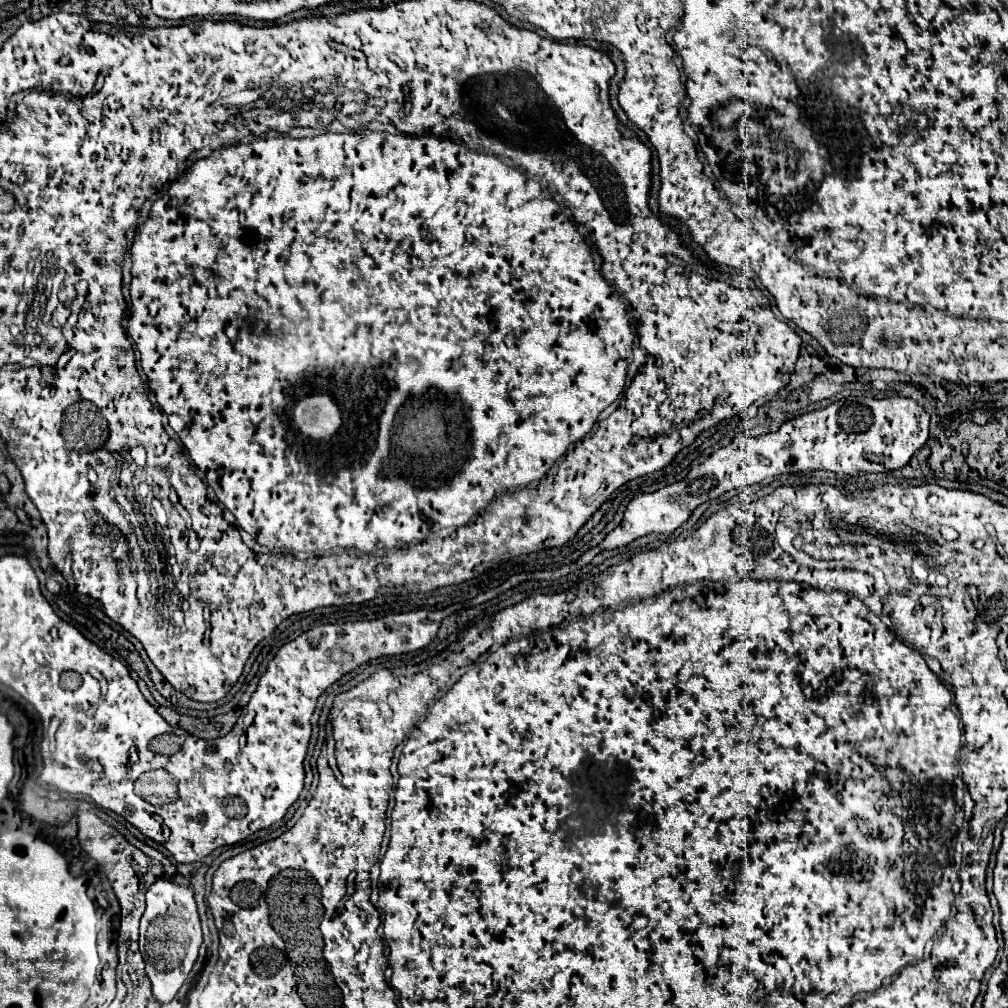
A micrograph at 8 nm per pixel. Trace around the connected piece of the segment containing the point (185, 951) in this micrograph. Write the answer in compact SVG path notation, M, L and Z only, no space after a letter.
M168 880L154 882L146 892L146 912L140 920L140 948L146 962L148 978L152 982L152 994L158 1000L158 1004L168 1004L170 1000L174 1000L174 994L178 994L178 988L182 988L184 980L188 978L192 966L198 960L198 948L202 946L202 942L204 940L200 930L200 918L198 918L198 908L196 908L192 888L182 888Z

